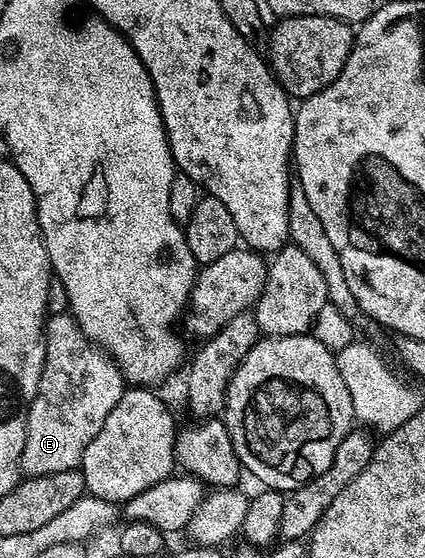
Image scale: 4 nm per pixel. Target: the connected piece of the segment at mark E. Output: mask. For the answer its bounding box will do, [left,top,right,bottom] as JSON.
[20,312,126,477]

